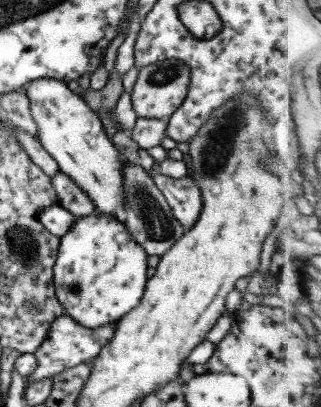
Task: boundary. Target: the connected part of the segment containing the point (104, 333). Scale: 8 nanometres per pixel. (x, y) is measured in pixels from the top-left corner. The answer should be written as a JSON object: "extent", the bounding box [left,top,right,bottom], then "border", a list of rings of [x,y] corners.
{"extent":[25,313,114,389],"border":[[[65,313],[56,318],[47,331],[46,338],[40,343],[37,350],[32,354],[36,358],[36,369],[25,377],[25,389],[33,381],[51,377],[61,371],[74,367],[79,363],[84,363],[89,359],[93,360],[99,351],[111,340],[114,333],[114,325],[108,324],[97,327],[95,330],[87,330],[74,323]]]}

